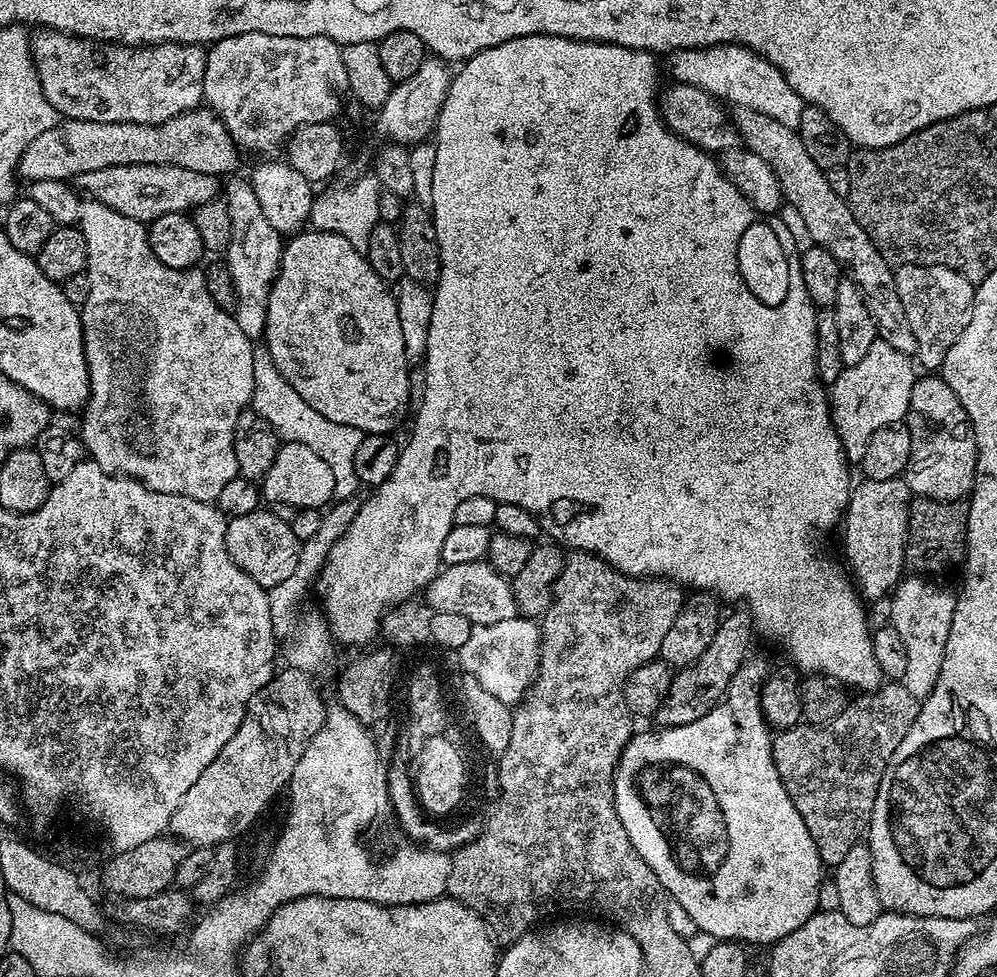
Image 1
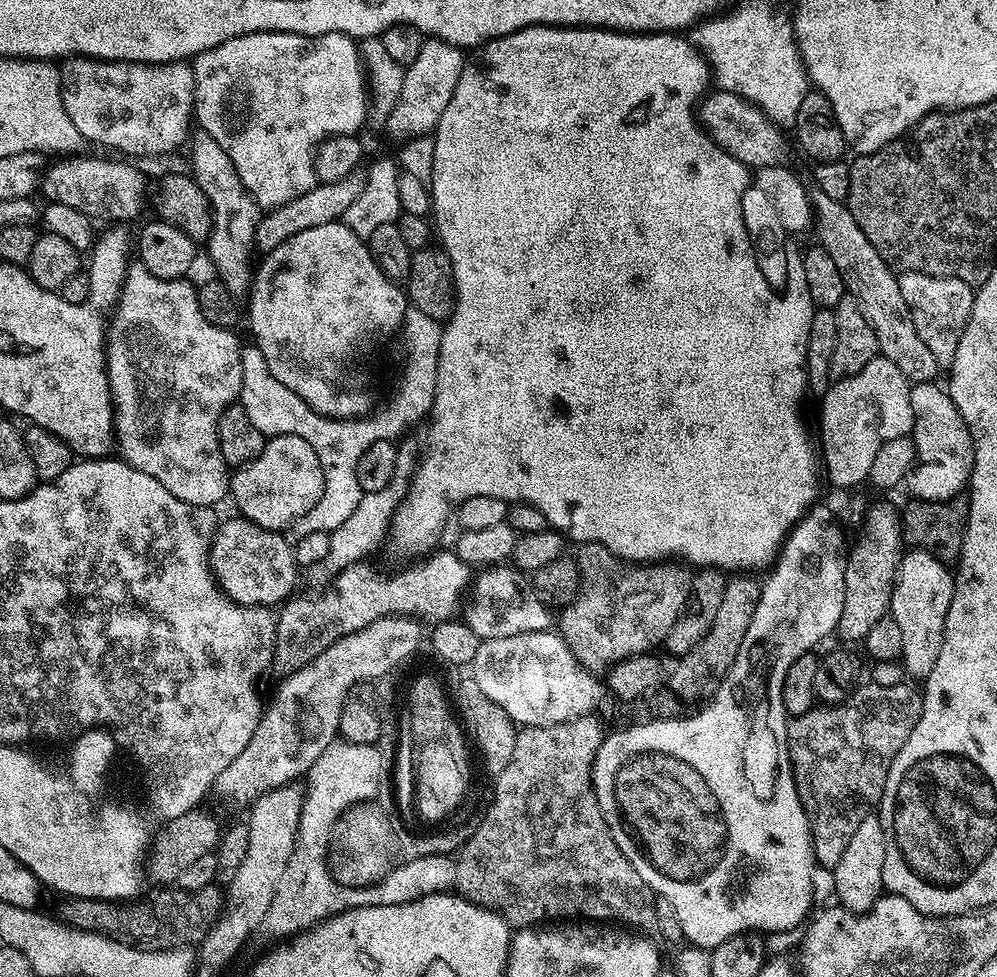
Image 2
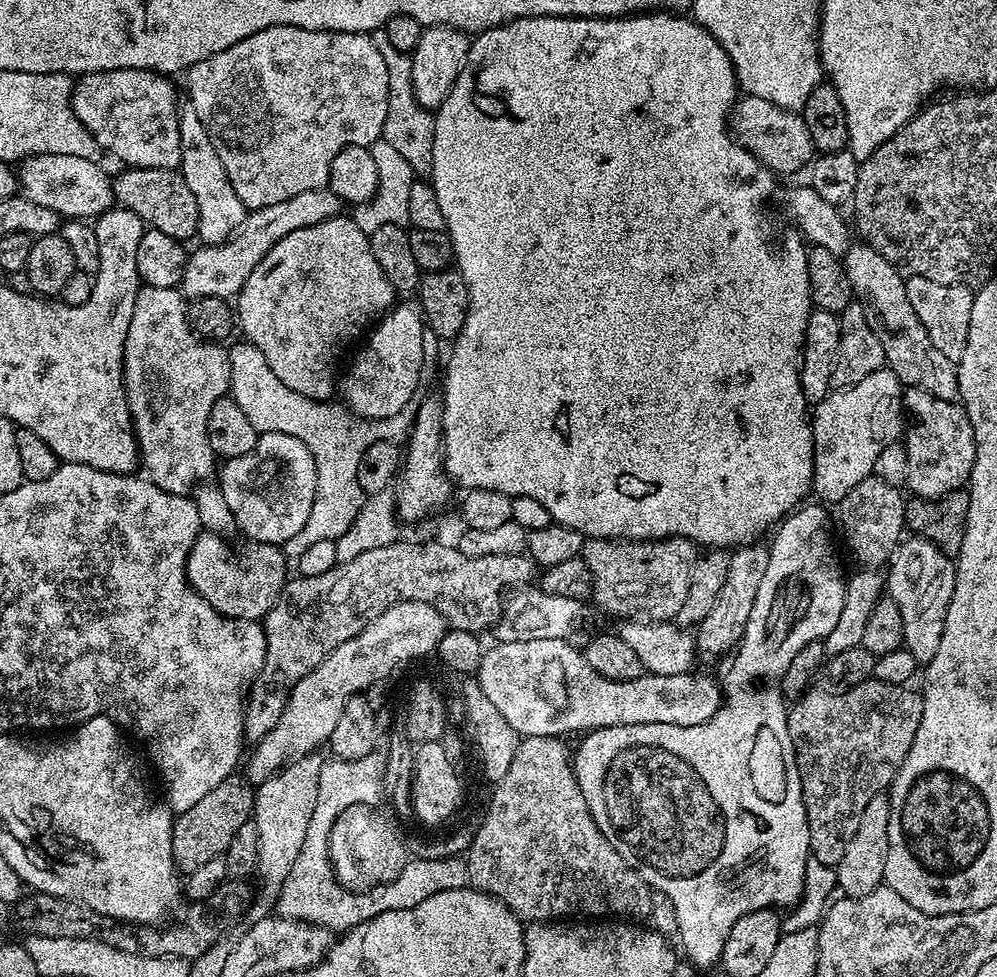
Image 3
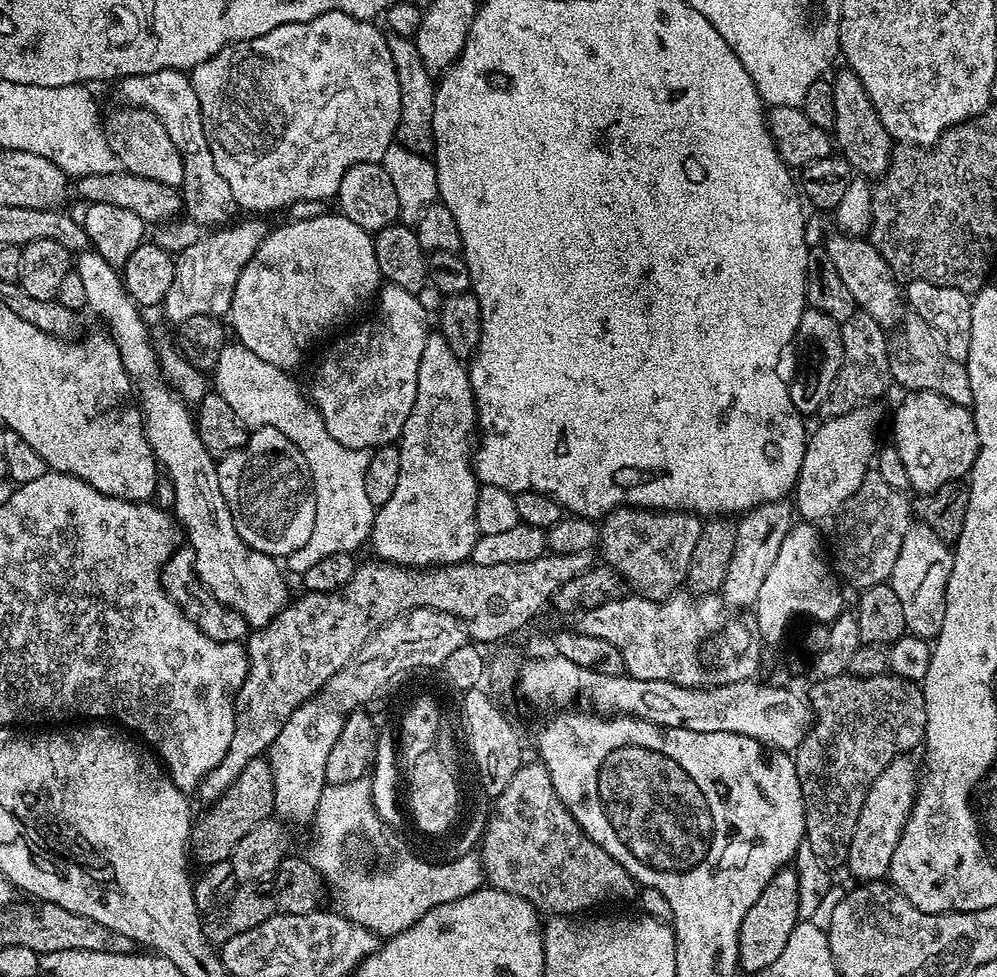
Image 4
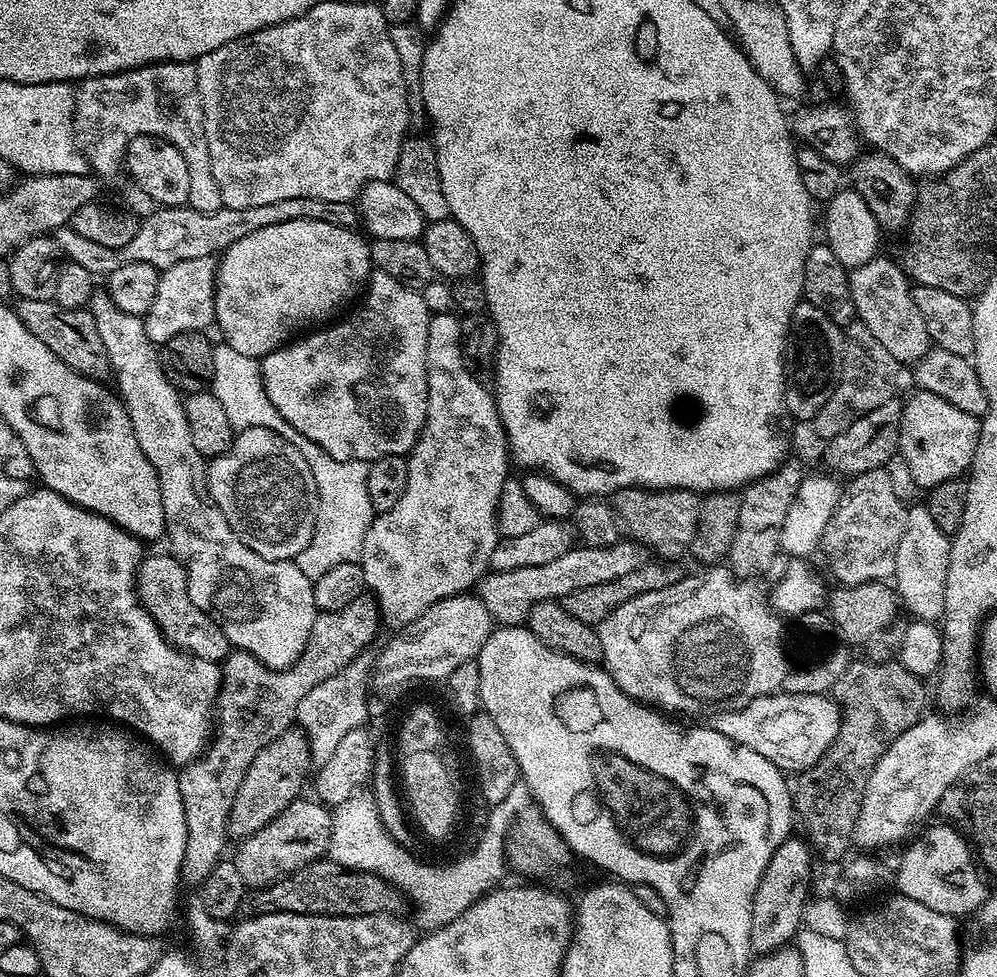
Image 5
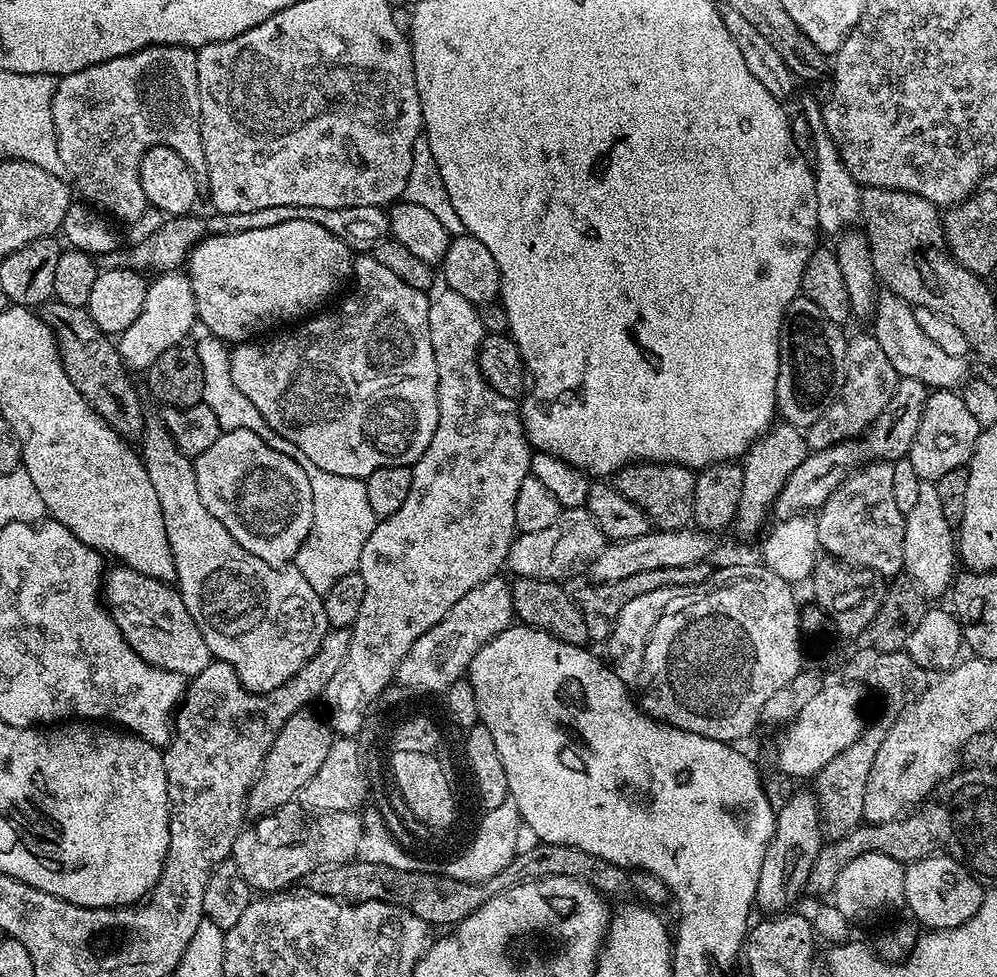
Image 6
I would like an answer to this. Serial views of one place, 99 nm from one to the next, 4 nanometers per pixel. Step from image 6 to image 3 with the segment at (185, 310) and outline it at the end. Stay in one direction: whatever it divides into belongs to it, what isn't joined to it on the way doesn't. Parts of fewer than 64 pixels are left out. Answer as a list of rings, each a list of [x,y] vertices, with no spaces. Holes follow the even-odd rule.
[[[327,188],[306,190],[285,201],[251,209],[236,229],[235,235],[220,244],[204,244],[191,249],[184,267],[184,277],[179,287],[189,301],[198,298],[222,297],[230,300],[239,295],[241,287],[253,273],[254,267],[288,234],[296,230],[316,226],[337,216],[343,209],[343,201]]]

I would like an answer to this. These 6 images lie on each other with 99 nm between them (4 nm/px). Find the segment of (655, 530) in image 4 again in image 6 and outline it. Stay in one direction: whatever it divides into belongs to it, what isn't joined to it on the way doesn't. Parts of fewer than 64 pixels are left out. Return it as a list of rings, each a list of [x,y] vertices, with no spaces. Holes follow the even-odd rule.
[[[630,462],[611,477],[610,483],[630,502],[639,504],[644,515],[657,529],[670,532],[675,528],[687,528],[692,524],[692,507],[694,506],[694,486],[696,472],[683,468],[681,464],[645,464]]]

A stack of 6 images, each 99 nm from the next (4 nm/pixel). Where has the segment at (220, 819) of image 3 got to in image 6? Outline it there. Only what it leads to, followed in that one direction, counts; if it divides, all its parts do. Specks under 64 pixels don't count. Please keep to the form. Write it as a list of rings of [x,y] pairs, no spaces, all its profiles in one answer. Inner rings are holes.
[[[311,709],[296,711],[291,715],[271,744],[261,772],[248,792],[245,804],[247,815],[252,818],[267,816],[282,805],[291,803],[299,795],[302,786],[317,774],[330,752],[333,739],[331,727],[321,717],[319,719],[312,713]]]

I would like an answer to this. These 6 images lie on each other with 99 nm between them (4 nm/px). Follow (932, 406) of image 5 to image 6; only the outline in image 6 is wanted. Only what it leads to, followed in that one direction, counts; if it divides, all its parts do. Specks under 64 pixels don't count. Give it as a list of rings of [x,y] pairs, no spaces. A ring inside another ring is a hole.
[[[933,391],[922,410],[922,422],[918,422],[918,434],[914,434],[914,446],[906,458],[921,480],[941,480],[950,470],[963,468],[972,459],[981,431],[959,391]]]

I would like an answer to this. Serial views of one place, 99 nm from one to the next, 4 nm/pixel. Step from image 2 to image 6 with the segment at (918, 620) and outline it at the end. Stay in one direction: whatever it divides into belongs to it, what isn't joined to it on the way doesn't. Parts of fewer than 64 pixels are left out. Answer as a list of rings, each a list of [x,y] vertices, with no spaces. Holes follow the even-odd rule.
[[[921,480],[918,486],[918,503],[904,518],[904,572],[925,597],[940,596],[949,591],[958,571],[958,536],[946,522],[938,490],[931,480]]]

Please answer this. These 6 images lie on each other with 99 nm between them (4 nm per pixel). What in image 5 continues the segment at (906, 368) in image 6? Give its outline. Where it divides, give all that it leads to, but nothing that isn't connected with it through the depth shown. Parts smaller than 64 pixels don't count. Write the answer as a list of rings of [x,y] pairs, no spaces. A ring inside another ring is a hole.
[[[877,254],[865,265],[851,269],[848,273],[850,294],[854,298],[856,320],[864,324],[866,330],[878,338],[878,342],[882,342],[889,354],[894,354],[897,364],[912,366],[927,354],[930,339],[912,297],[913,285],[904,275],[903,267],[895,259],[892,260]]]

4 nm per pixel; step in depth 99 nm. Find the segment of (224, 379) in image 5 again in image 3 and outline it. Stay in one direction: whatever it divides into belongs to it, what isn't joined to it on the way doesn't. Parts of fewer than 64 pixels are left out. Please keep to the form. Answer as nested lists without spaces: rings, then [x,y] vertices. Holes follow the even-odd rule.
[[[247,342],[239,343],[228,348],[228,391],[234,402],[238,402],[242,414],[250,418],[250,426],[254,426],[257,433],[290,434],[290,438],[298,438],[298,442],[302,442],[314,458],[316,493],[314,506],[310,506],[310,518],[306,526],[302,526],[302,530],[294,534],[294,538],[282,545],[285,557],[296,562],[317,542],[337,541],[346,534],[366,499],[362,486],[358,486],[358,462],[362,462],[362,454],[366,454],[366,450],[370,450],[370,446],[374,446],[374,442],[379,440],[407,441],[408,433],[412,430],[414,412],[411,407],[406,407],[390,418],[363,420],[360,416],[352,415],[343,403],[311,400],[298,394],[298,390],[290,390],[290,386],[285,386],[274,375],[262,350]]]

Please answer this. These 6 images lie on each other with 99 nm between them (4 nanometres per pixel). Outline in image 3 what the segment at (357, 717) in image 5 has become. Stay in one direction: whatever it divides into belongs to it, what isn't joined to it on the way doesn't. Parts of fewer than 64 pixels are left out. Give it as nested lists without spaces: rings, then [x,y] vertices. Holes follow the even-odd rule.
[[[320,754],[292,760],[255,789],[251,819],[258,830],[258,858],[254,876],[260,881],[254,884],[252,902],[246,908],[249,925],[273,915],[286,874],[290,874],[298,859],[298,850],[302,850],[302,842],[306,842],[306,829],[314,815],[314,802],[318,802],[318,778],[324,762],[325,757]]]

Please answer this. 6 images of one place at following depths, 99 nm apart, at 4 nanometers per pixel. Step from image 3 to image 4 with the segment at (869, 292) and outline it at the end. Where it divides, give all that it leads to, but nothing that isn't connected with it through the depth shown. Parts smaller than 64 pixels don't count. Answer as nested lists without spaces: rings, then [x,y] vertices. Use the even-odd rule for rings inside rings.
[[[908,314],[903,317],[896,334],[890,340],[890,374],[897,385],[901,384],[908,392],[933,392],[942,394],[942,398],[950,398],[950,402],[971,405],[968,369],[963,363],[950,359],[935,330],[919,316]]]

